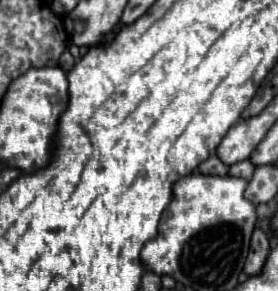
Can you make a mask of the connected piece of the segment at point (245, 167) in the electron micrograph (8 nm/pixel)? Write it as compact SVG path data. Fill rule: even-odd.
M243 160L243 162L237 162L237 164L229 166L229 176L249 180L253 176L253 170L255 170L255 166L249 160Z

